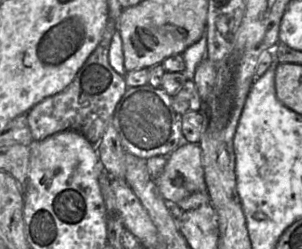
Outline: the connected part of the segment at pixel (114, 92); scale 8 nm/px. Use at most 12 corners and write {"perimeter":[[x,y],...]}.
{"perimeter":[[116,21],[69,86],[26,113],[33,141],[98,144],[127,90],[108,60]]}

